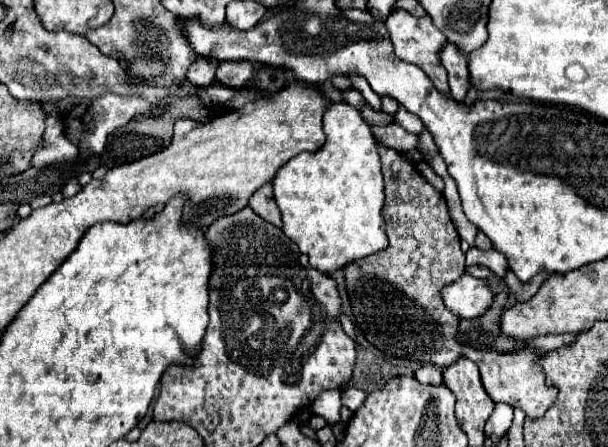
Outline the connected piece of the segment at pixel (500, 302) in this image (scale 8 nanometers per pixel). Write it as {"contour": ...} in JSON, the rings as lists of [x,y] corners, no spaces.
{"contour":[[[499,292],[493,300],[493,306],[475,320],[461,320],[463,344],[469,344],[477,350],[497,350],[497,352],[513,352],[517,342],[501,332],[501,314],[509,300],[507,292]]]}

